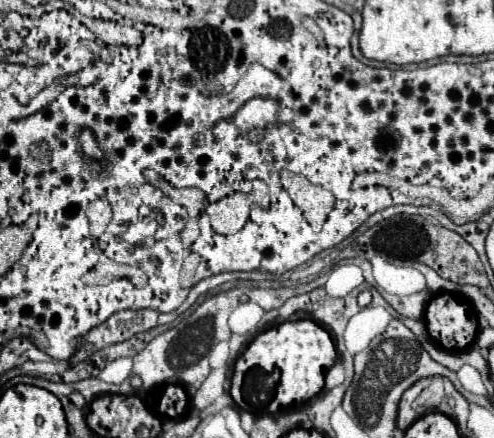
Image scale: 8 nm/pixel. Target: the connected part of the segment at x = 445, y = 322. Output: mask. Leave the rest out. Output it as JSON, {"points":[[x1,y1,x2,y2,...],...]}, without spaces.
{"points":[[450,293,435,296,425,309,425,324,431,338,445,350,465,350,477,336,477,316,469,316,471,308,465,308,465,304,457,302]]}

